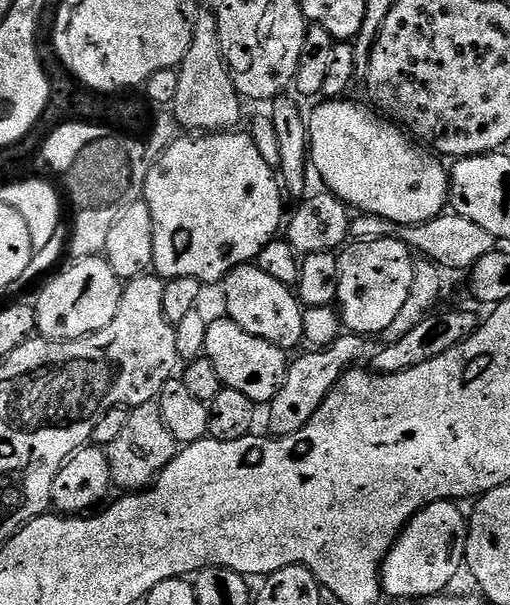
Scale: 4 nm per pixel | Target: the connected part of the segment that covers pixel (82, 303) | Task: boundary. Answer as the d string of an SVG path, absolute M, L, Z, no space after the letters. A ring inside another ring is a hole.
M105 256L74 259L70 263L39 291L38 301L33 302L37 332L48 341L71 341L92 335L108 327L120 307L124 285Z

